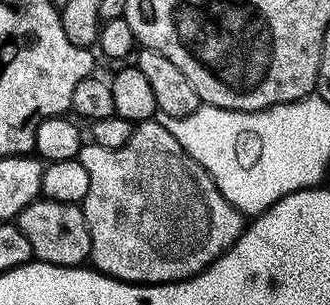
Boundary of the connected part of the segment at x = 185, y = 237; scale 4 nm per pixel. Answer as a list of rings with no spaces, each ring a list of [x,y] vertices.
[[[155,121],[136,124],[127,145],[119,149],[107,149],[95,142],[86,142],[81,148],[79,158],[83,169],[87,169],[87,177],[89,178],[87,197],[79,204],[82,213],[85,215],[87,229],[91,237],[89,259],[92,266],[103,275],[110,275],[113,279],[120,279],[122,283],[140,283],[142,285],[179,283],[182,279],[190,279],[192,275],[204,271],[210,263],[214,263],[220,255],[228,251],[232,243],[241,236],[243,230],[241,212],[229,204],[227,197],[223,197],[223,193],[219,193],[219,189],[215,185],[213,178],[207,173],[207,169],[203,169],[203,165],[196,163],[183,149],[183,145],[179,145],[179,141],[175,141],[175,137],[171,137],[171,133],[167,133],[167,129],[163,129],[163,125],[159,125]]]

